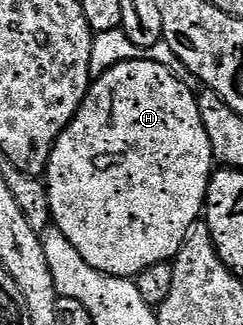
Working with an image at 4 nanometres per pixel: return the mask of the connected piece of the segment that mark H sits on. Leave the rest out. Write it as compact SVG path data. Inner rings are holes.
M130 59L100 74L88 87L87 96L83 98L83 103L80 104L79 111L71 120L71 124L57 137L55 148L51 151L51 159L47 162L45 182L54 226L59 227L61 233L65 233L73 249L81 253L86 263L93 265L93 269L104 271L106 275L134 277L145 269L149 269L149 265L174 260L185 241L187 231L193 224L200 222L205 211L208 197L207 186L213 178L213 164L215 163L213 149L210 147L205 126L202 125L201 113L198 112L196 92L191 92L169 68L167 63L154 63L148 59Z

